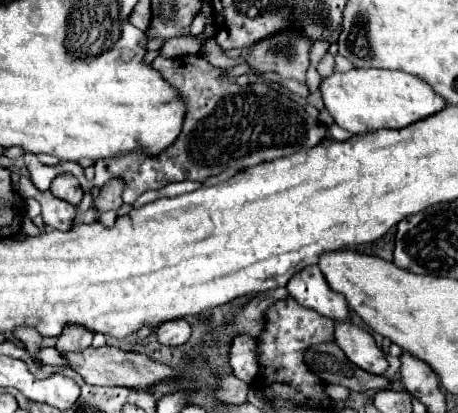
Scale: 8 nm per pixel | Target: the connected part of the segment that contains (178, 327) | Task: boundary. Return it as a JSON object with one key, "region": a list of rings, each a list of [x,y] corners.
{"region":[[[171,320],[171,322],[163,322],[159,328],[157,328],[157,338],[161,344],[167,344],[167,346],[181,346],[189,340],[189,334],[191,334],[191,326],[185,322],[185,320]]]}

